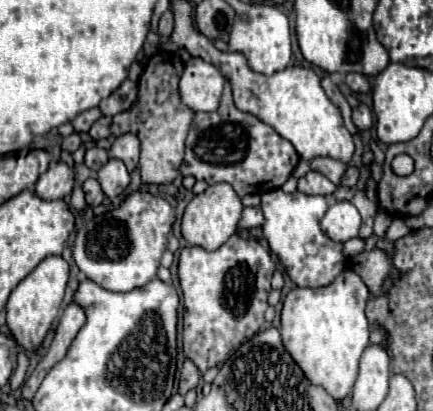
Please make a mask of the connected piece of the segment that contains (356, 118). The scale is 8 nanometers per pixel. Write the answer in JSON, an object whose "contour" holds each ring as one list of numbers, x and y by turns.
{"contour":[[359,104,357,108,353,108,353,124,355,124,359,130,371,128,373,118,371,118,371,110,369,110,365,104]]}

